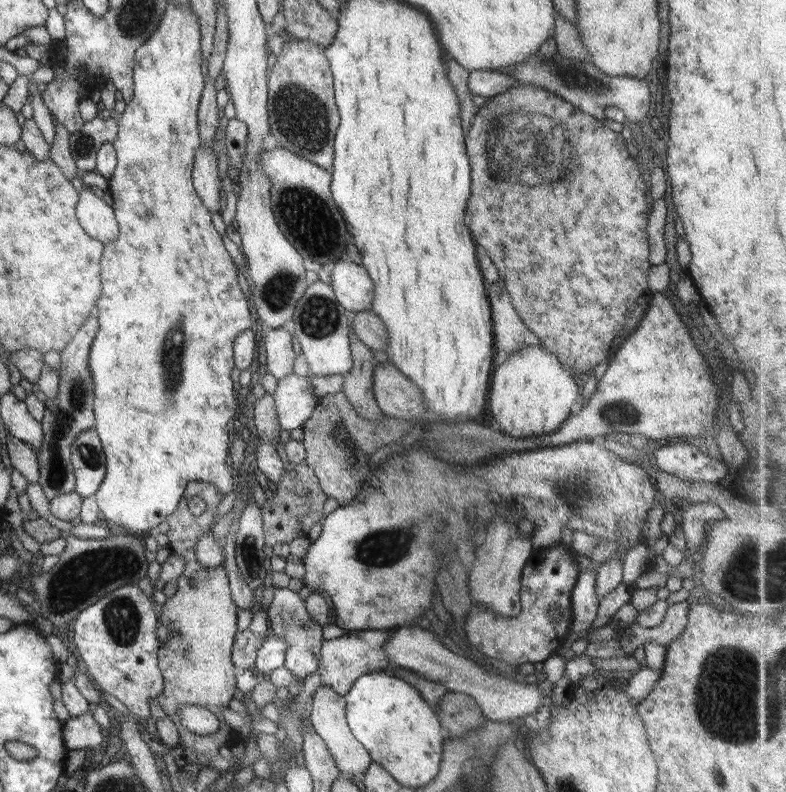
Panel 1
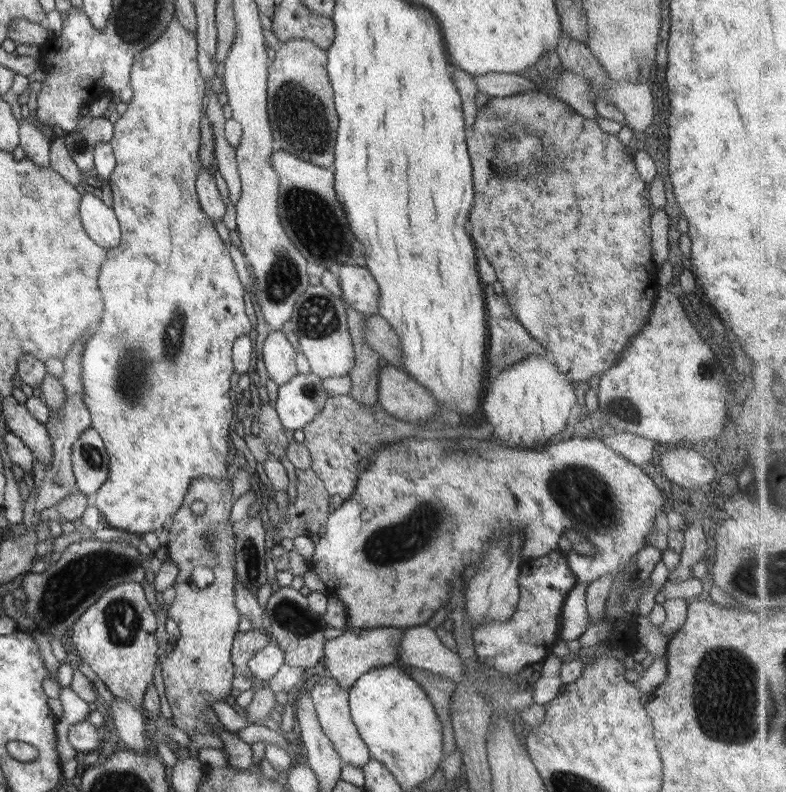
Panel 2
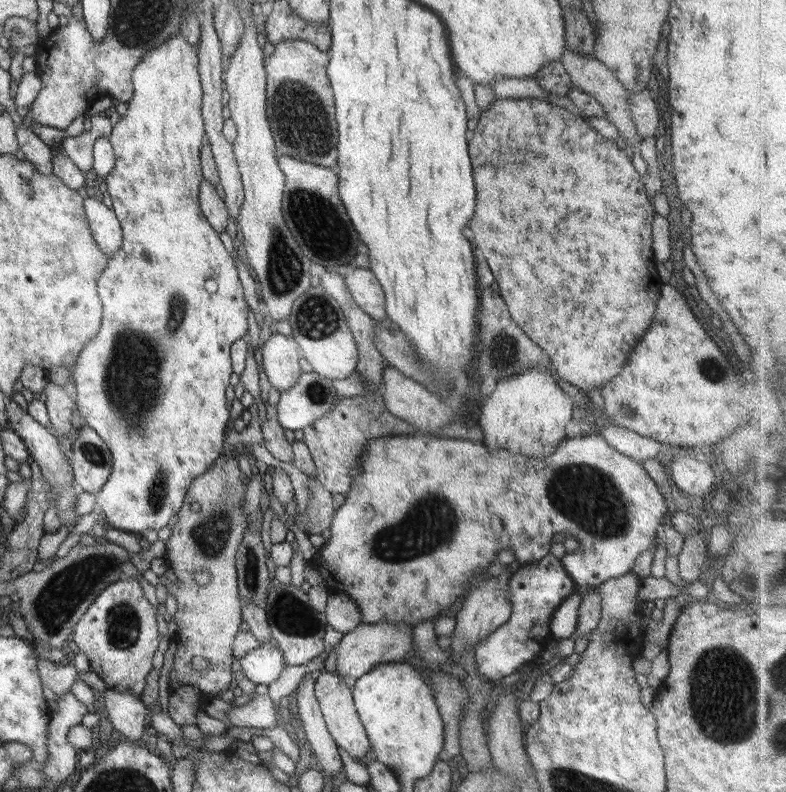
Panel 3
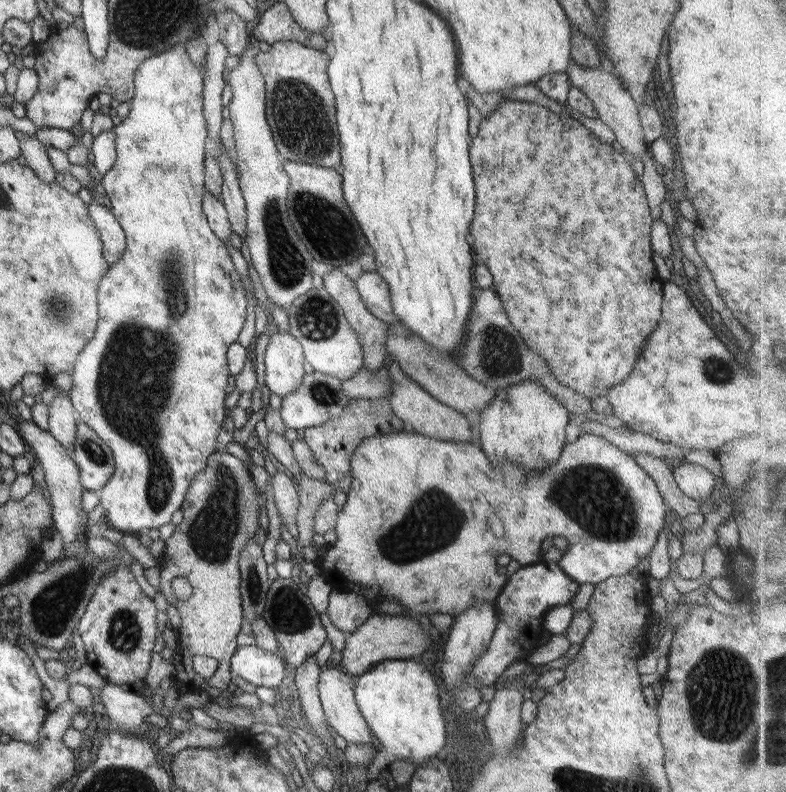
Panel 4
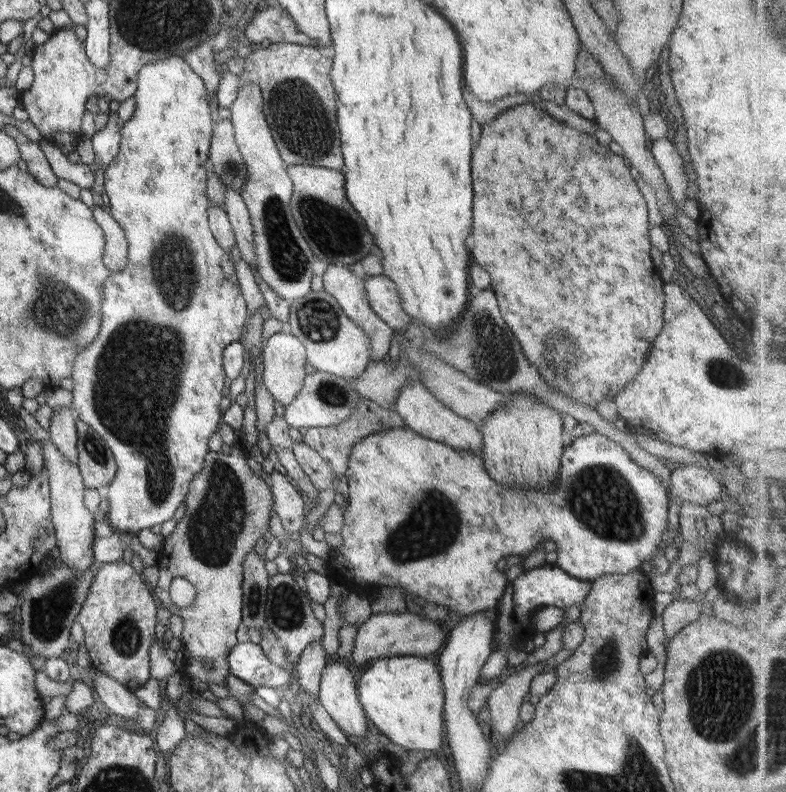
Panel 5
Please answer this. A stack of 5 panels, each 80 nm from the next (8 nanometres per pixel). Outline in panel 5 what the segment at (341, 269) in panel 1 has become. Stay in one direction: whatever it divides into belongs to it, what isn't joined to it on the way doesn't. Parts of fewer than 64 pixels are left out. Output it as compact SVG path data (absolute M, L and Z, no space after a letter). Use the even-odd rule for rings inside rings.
M385 275L364 278L364 290L371 310L393 330L412 324L410 316L400 307L400 294Z

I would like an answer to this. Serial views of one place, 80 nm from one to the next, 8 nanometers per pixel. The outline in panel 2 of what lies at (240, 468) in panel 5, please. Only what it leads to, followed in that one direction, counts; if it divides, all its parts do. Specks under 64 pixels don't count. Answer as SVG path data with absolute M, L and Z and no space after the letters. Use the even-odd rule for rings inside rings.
M197 478L190 481L188 492L181 507L171 516L168 541L165 544L167 558L179 569L172 587L175 590L173 602L165 614L179 628L179 638L173 650L160 656L162 682L165 700L171 709L172 724L181 732L217 736L216 728L225 728L215 717L211 705L224 701L232 687L235 673L230 661L230 648L238 631L240 614L234 603L233 558L236 534L229 523L233 506L229 479ZM199 500L205 505L205 512L197 516L190 512L190 505ZM204 566L213 573L213 581L207 587L198 588L190 580L195 567Z

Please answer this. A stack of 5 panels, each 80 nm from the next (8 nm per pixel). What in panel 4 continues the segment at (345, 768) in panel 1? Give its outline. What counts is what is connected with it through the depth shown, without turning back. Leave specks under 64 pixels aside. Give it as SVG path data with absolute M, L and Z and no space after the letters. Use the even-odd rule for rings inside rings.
M327 666L318 674L318 697L327 724L346 740L346 744L365 744L371 740L371 732L365 719L356 706L353 694L353 686L349 675L338 666Z

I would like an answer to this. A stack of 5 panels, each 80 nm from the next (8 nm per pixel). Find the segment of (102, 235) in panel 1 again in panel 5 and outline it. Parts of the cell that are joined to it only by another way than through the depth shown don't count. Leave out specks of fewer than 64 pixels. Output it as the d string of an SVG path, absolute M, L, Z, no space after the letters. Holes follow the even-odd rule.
M93 205L90 211L96 224L101 228L105 239L102 263L110 273L117 272L121 268L124 268L124 265L128 261L128 244L124 233L115 220L109 216L106 208Z

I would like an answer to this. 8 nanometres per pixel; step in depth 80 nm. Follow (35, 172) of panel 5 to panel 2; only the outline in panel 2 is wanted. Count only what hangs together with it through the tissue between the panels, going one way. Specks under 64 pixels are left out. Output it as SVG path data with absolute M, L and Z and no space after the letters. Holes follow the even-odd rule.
M30 119L18 121L18 145L22 148L24 156L35 166L39 168L50 166L50 143L50 140L43 137L42 131L32 125Z

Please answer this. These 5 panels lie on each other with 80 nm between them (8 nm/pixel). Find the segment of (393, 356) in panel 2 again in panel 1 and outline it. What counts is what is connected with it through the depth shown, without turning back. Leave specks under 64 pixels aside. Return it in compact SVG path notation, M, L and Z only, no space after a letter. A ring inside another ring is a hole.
M371 310L350 314L351 328L357 338L371 350L383 350L388 343L388 332L380 318Z

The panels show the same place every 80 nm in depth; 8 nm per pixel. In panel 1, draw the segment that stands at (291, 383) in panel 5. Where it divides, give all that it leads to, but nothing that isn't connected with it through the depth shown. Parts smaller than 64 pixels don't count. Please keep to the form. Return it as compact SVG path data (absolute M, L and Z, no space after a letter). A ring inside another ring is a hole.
M284 325L277 329L267 328L263 333L266 364L262 371L271 374L277 381L281 380L292 373L293 360L297 357L291 345L290 326Z

